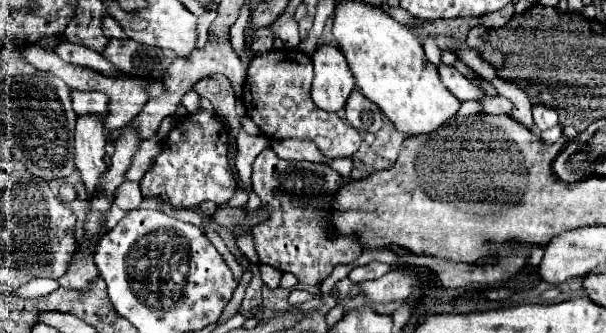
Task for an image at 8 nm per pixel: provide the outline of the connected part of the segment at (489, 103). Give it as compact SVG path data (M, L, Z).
M501 95L497 97L485 97L481 99L481 105L487 113L505 113L505 115L511 115L511 109L513 109L513 103Z

